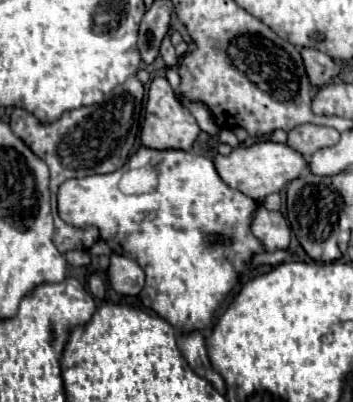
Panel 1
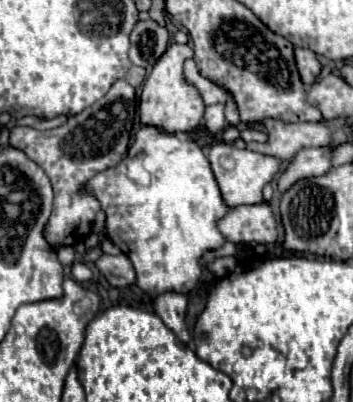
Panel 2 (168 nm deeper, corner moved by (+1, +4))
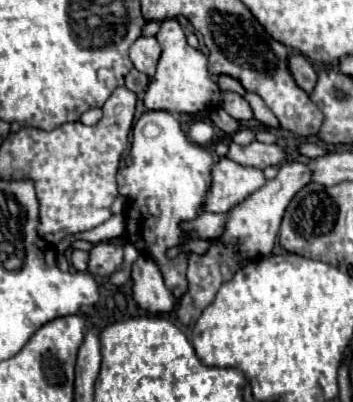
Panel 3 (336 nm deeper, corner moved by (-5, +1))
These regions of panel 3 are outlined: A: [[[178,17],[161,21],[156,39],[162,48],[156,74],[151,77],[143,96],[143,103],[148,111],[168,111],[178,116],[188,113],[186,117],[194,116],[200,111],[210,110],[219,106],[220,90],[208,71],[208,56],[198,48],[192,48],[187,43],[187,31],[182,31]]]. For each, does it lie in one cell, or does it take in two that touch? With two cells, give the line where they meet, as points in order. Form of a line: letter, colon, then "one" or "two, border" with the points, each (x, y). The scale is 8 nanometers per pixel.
A: one

